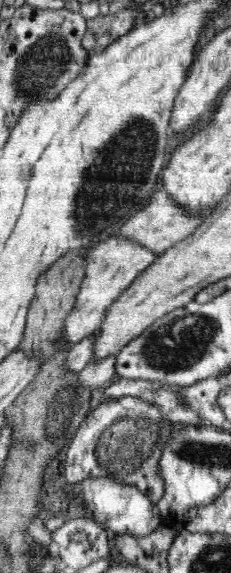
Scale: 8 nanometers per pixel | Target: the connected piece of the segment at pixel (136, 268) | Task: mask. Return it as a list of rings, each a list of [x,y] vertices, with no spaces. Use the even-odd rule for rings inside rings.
[[[110,238],[106,243],[95,243],[85,251],[85,275],[81,281],[80,291],[74,301],[75,307],[68,313],[64,320],[64,327],[60,341],[56,341],[56,350],[69,352],[71,347],[86,337],[90,337],[100,327],[104,313],[111,307],[122,291],[130,287],[140,272],[148,265],[154,263],[157,254],[138,242],[127,239]]]

